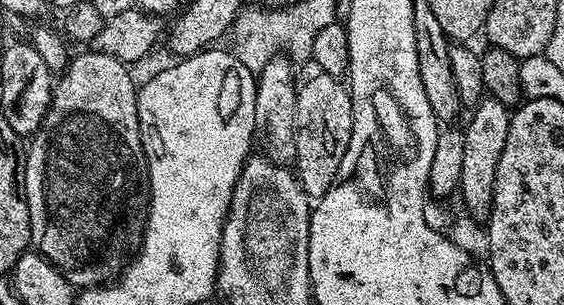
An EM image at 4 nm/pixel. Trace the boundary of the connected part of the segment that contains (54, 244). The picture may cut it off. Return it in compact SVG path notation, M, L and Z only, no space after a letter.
M94 49L88 53L79 54L76 58L74 55L68 61L65 73L54 83L47 114L40 124L39 130L34 133L26 147L27 163L25 164L25 192L29 204L29 220L31 221L31 236L34 245L37 247L38 253L42 254L55 269L62 272L75 288L94 288L100 284L110 283L116 276L122 275L125 264L130 263L133 255L143 245L143 230L147 227L147 209L151 203L147 157L143 151L139 117L137 116L137 100L139 99L137 82L131 79L131 74L127 71L130 70L128 63Z

